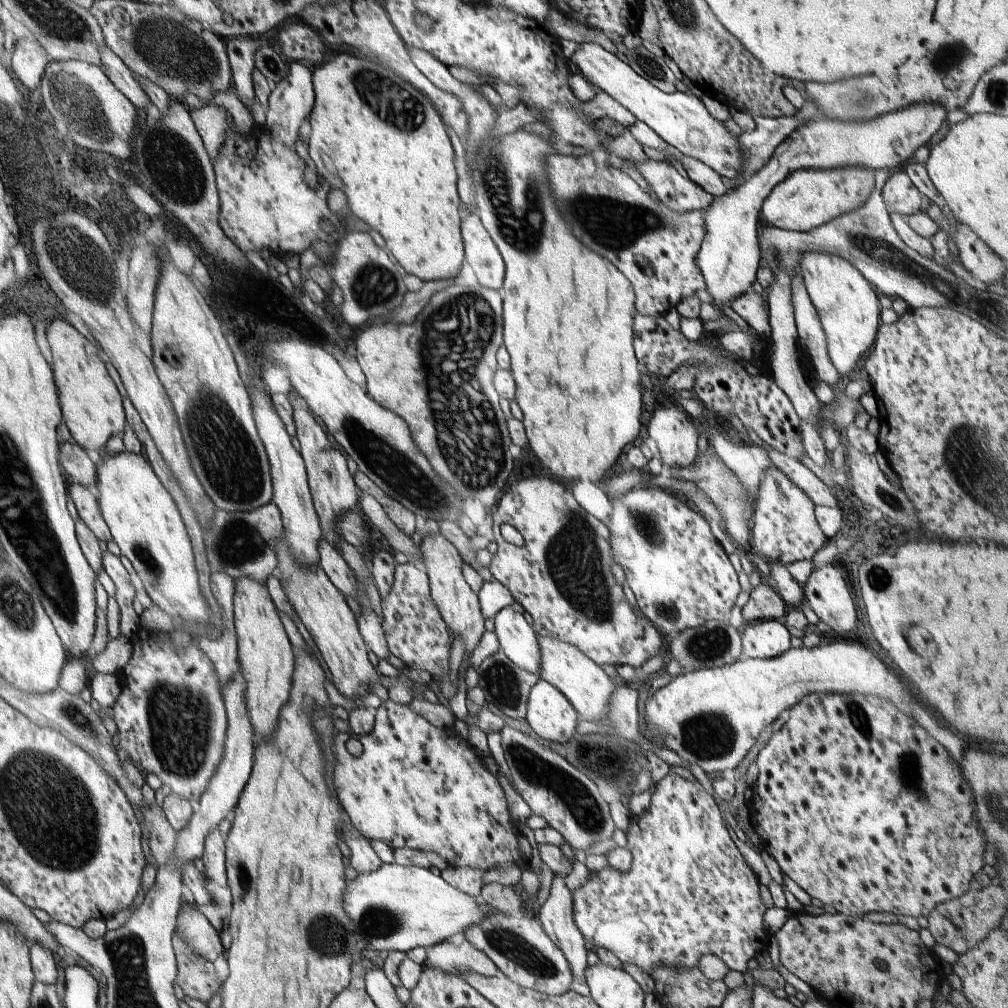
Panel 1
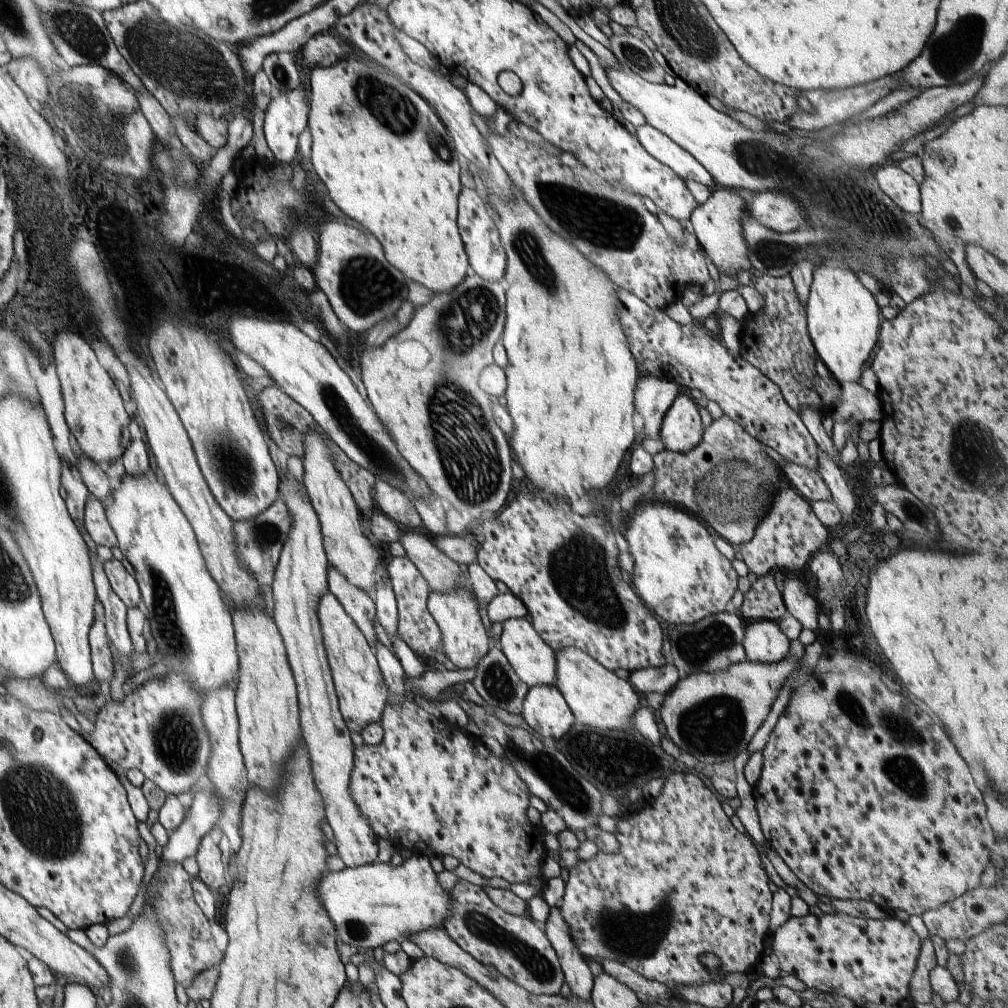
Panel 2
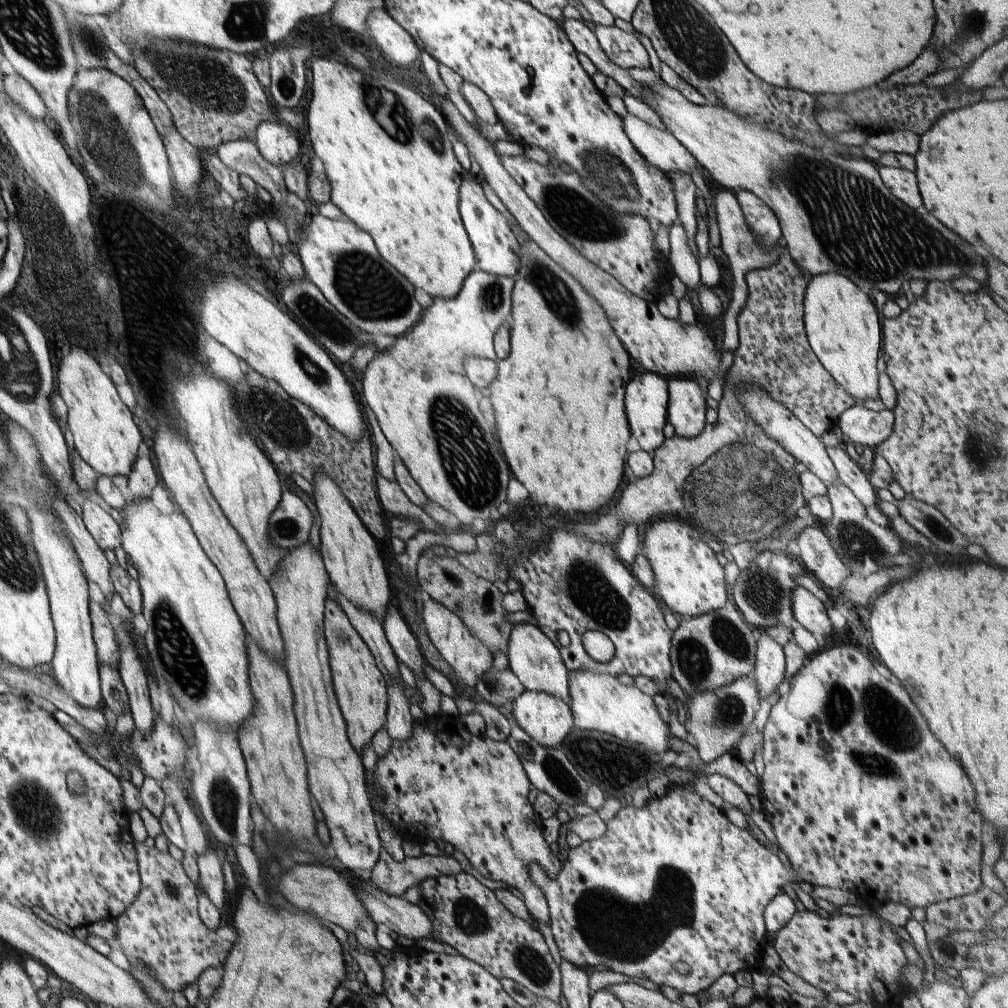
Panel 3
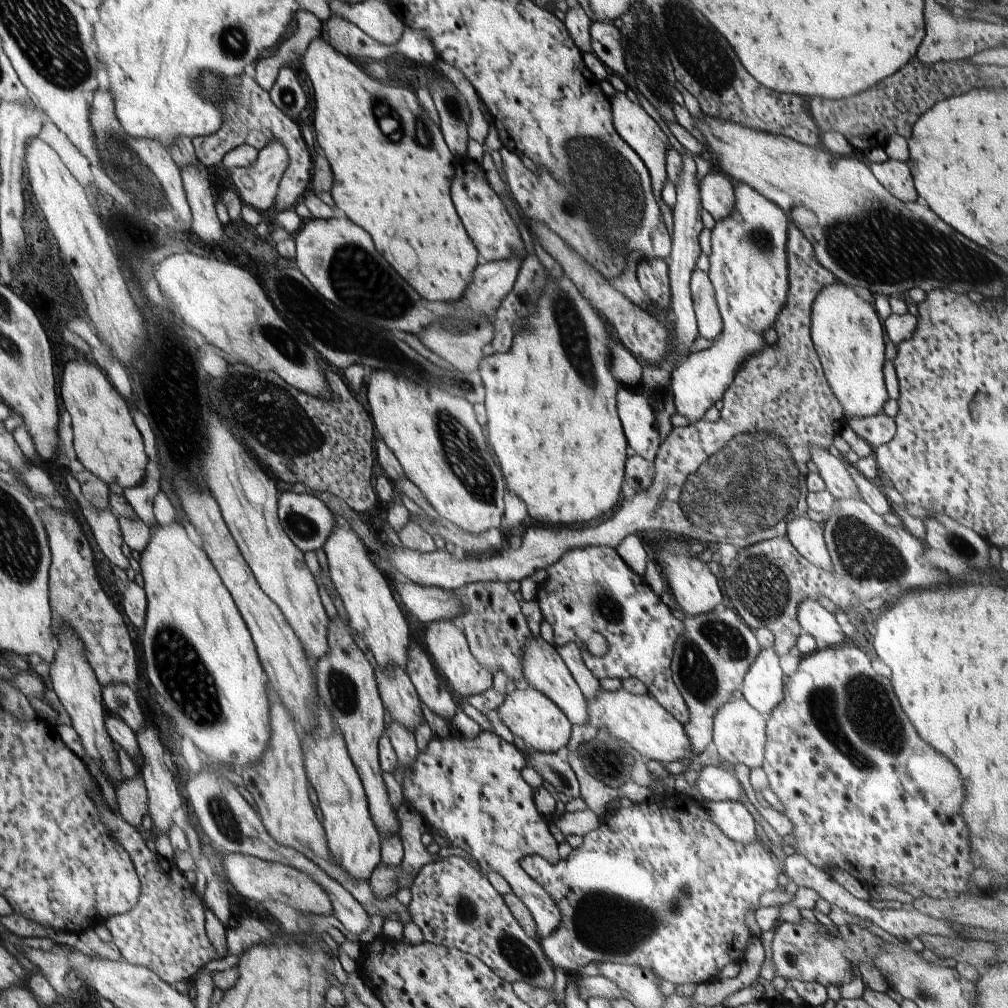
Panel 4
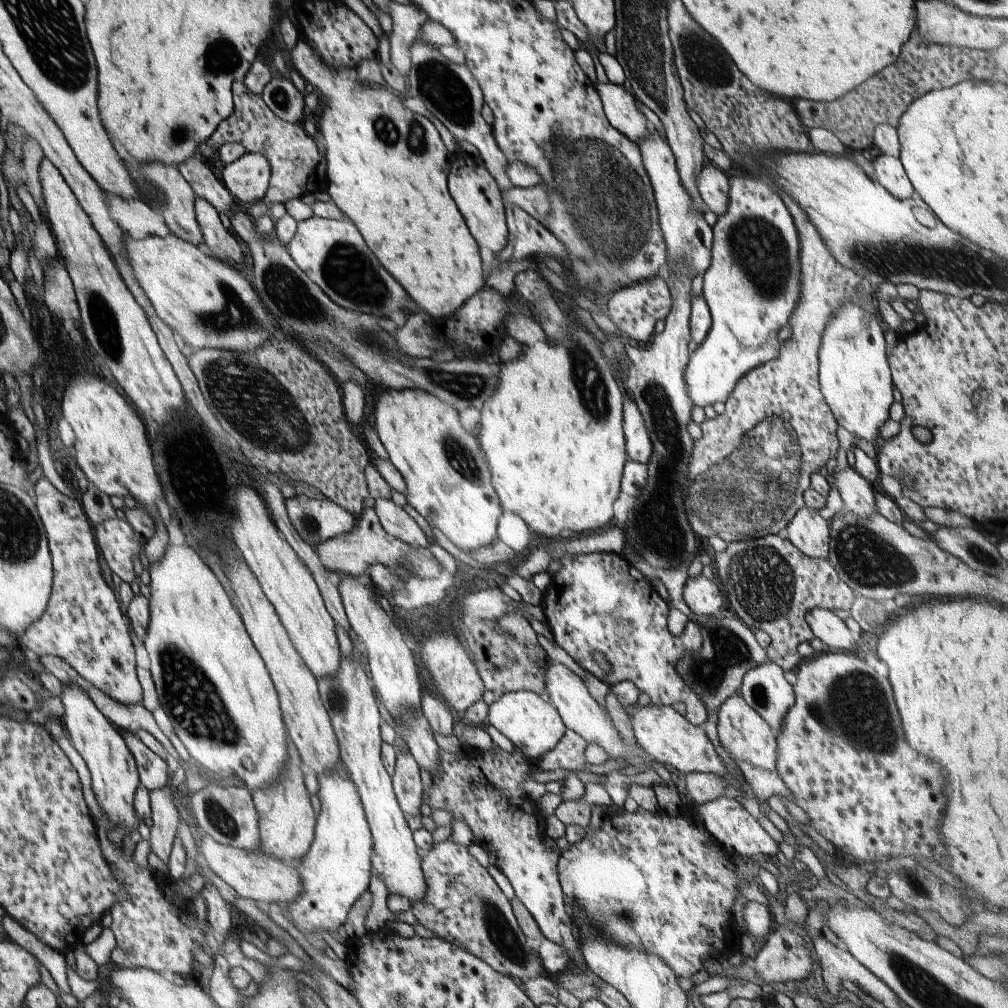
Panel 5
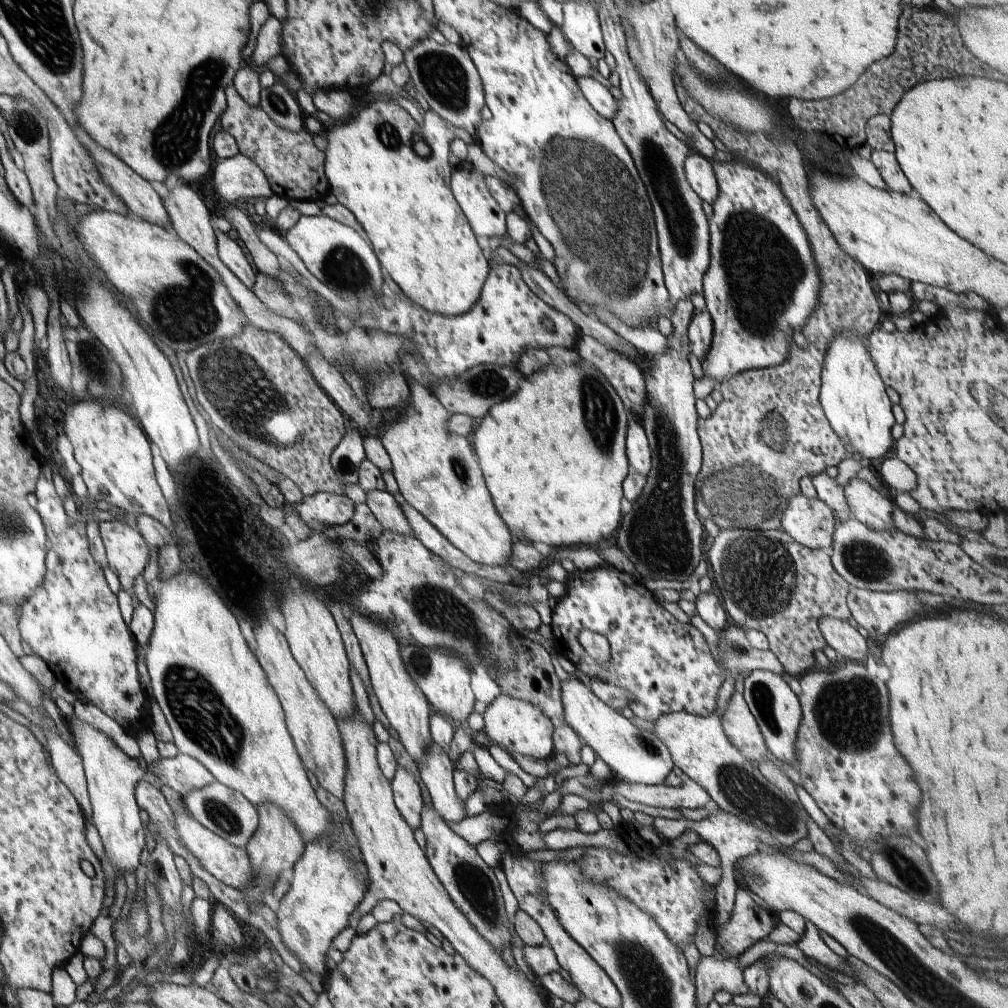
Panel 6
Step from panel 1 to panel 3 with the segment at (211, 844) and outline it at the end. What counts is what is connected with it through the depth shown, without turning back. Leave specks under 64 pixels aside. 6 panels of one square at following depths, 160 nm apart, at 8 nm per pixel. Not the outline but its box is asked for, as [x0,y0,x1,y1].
[197,846,226,909]

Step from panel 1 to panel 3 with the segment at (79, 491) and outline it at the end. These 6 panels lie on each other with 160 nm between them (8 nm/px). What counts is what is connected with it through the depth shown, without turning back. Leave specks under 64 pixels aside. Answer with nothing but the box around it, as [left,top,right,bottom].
[80,500,123,550]

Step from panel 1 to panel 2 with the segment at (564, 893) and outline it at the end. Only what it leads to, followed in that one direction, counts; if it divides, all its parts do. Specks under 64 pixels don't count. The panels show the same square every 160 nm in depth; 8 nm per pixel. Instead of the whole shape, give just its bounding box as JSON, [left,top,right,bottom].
[544,905,593,1000]

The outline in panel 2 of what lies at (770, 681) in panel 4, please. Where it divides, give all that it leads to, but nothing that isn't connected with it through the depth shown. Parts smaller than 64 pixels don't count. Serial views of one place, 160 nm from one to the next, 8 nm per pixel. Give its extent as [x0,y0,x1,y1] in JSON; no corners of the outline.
[743,620,791,664]

